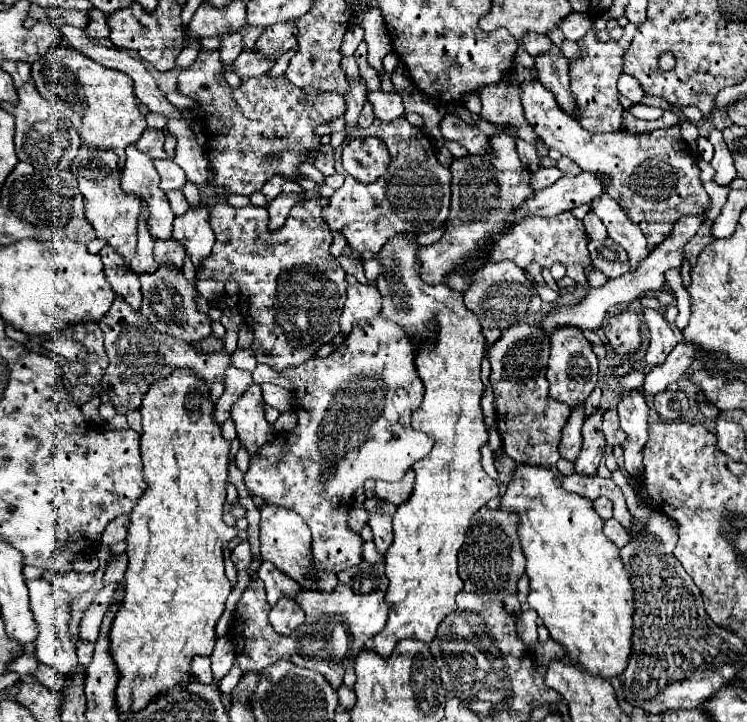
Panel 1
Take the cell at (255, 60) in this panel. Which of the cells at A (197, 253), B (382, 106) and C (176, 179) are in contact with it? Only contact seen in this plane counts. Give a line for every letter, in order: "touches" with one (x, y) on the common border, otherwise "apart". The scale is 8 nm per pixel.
A: apart
B: apart
C: apart

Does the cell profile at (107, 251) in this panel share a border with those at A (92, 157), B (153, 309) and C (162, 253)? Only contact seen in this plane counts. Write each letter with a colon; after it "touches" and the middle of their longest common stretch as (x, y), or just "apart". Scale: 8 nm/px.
A: touches (118, 252)
B: touches (140, 291)
C: apart

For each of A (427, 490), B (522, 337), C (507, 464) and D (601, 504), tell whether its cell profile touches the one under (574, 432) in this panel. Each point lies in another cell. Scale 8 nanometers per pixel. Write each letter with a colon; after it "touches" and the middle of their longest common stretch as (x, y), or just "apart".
A: apart
B: touches (560, 433)
C: apart
D: apart

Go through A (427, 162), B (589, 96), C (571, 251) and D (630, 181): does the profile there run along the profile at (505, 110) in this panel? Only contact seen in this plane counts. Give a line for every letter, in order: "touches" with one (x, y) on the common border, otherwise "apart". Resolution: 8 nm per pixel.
A: apart
B: apart
C: touches (511, 124)
D: touches (524, 114)

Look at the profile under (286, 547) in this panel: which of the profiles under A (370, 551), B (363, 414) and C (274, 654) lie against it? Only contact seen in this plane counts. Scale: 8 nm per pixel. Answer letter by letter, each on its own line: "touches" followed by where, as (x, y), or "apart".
A: apart
B: touches (305, 522)
C: touches (325, 591)

